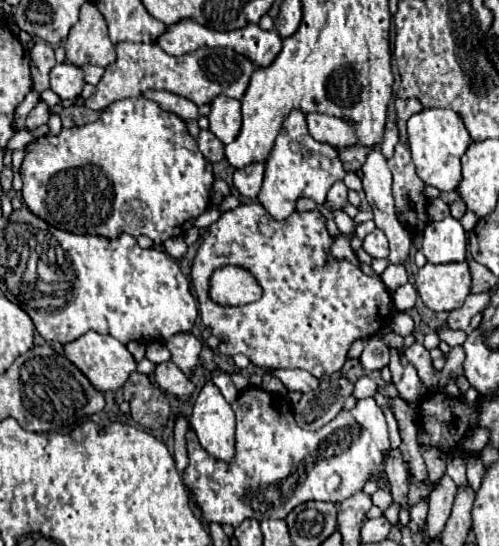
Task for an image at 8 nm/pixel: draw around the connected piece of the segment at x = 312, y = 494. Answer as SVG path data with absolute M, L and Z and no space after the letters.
M259 387L241 391L233 411L237 417L237 453L231 467L211 459L199 447L195 433L187 431L189 467L183 479L193 489L193 499L203 509L205 521L237 527L245 519L285 519L291 509L307 501L341 503L363 489L369 479L377 479L379 489L391 491L385 467L391 451L389 427L373 397L357 401L351 411L341 411L317 431L297 427L287 399Z

